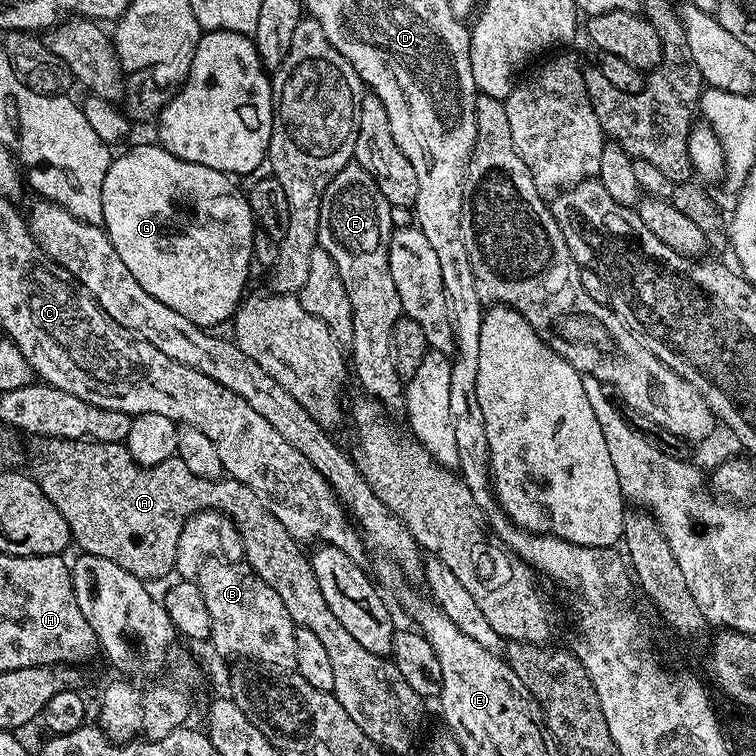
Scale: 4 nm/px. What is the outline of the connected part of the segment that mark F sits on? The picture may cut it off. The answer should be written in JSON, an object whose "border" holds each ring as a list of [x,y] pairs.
{"border":[[[350,163],[338,174],[332,176],[326,186],[324,197],[320,203],[320,217],[318,218],[318,244],[334,258],[334,266],[338,266],[338,274],[346,286],[346,294],[350,298],[352,317],[354,318],[354,334],[350,345],[350,368],[354,373],[354,380],[364,387],[363,391],[379,404],[383,404],[389,413],[404,412],[405,381],[398,378],[398,370],[394,370],[392,357],[392,335],[394,322],[401,316],[398,289],[390,274],[390,262],[387,261],[388,243],[394,229],[391,220],[392,205],[378,190],[376,179],[371,176],[361,164]]]}

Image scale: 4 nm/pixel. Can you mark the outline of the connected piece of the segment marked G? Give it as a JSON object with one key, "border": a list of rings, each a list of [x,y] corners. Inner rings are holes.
{"border":[[[159,143],[136,144],[129,152],[124,152],[115,157],[112,165],[106,170],[106,178],[102,182],[102,225],[104,231],[108,233],[109,240],[118,250],[119,257],[122,258],[127,269],[134,274],[135,281],[158,299],[165,306],[178,311],[183,317],[194,322],[198,327],[205,330],[212,330],[215,324],[231,321],[235,317],[236,309],[239,308],[241,300],[246,294],[244,286],[248,282],[248,267],[253,267],[252,257],[252,234],[254,231],[254,221],[252,211],[248,205],[247,195],[243,191],[236,189],[237,181],[226,172],[219,172],[210,166],[198,166],[194,162],[179,160],[174,154],[170,154],[165,148],[160,147]]]}

